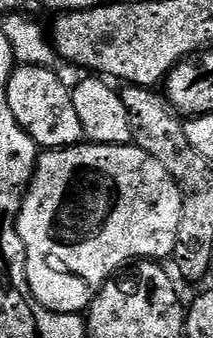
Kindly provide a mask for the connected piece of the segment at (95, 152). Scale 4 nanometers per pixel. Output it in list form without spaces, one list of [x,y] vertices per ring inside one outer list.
[[[78,144],[66,146],[64,150],[45,150],[37,159],[37,168],[33,171],[33,179],[29,182],[29,189],[25,191],[25,199],[17,217],[17,231],[25,245],[27,256],[27,280],[35,300],[43,304],[48,310],[60,314],[81,314],[88,311],[93,298],[105,287],[105,283],[114,277],[113,274],[120,266],[133,262],[136,258],[166,258],[172,255],[179,236],[180,216],[183,214],[181,192],[178,182],[169,175],[167,168],[155,160],[147,152],[143,152],[135,144],[127,146],[98,146],[96,144]]]

